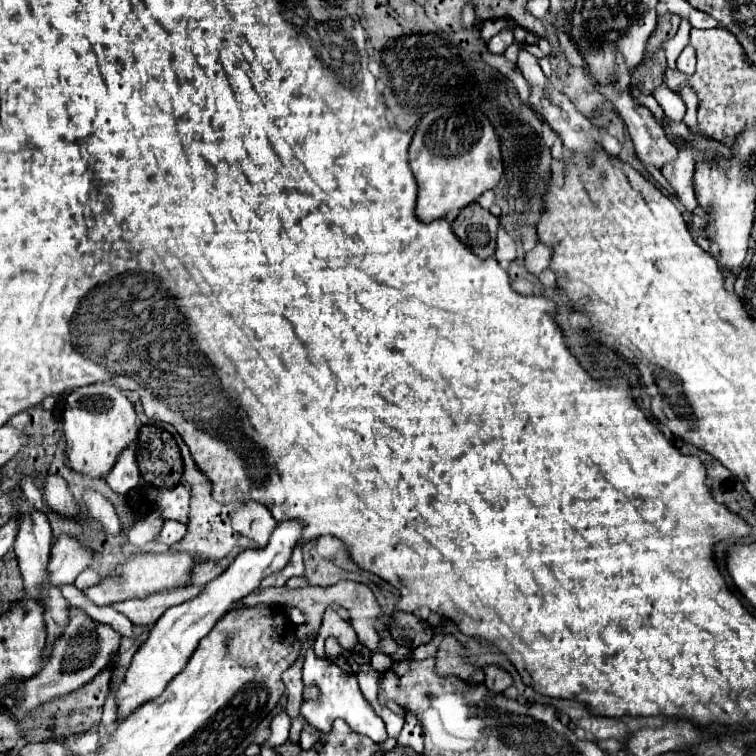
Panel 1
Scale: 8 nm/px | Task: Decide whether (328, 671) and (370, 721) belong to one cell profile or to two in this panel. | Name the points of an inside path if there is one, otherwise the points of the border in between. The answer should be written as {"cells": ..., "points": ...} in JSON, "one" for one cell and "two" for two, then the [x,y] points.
{"cells":"one","points":[[333,673],[338,701]]}

